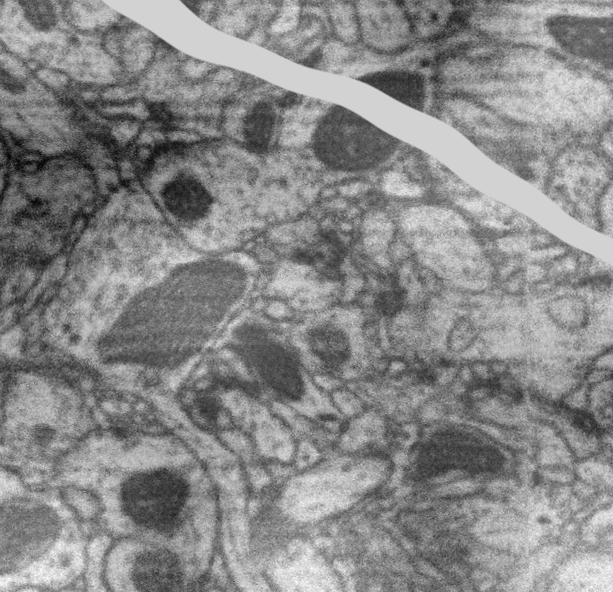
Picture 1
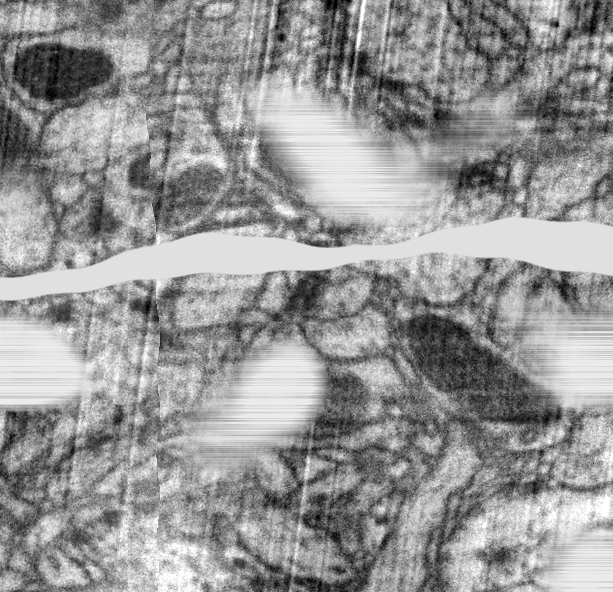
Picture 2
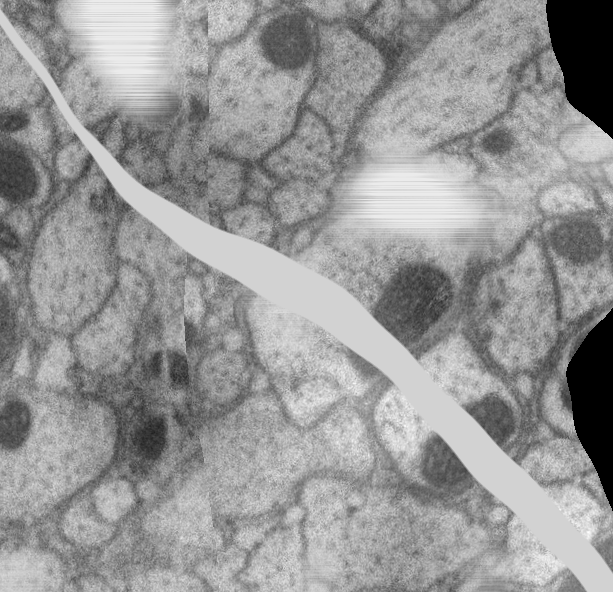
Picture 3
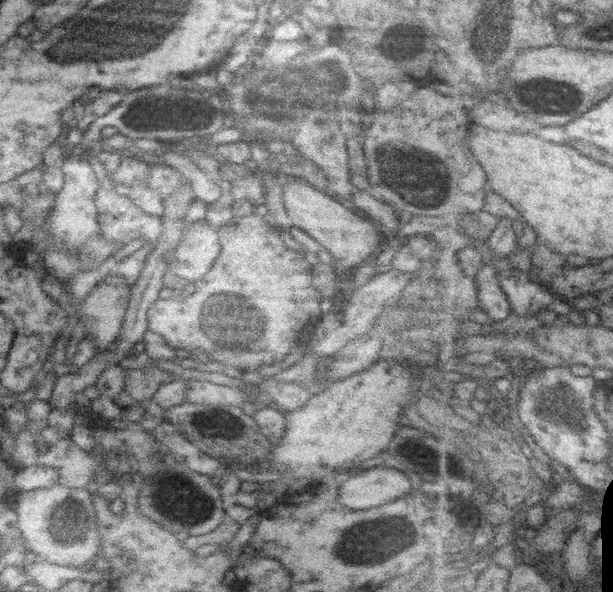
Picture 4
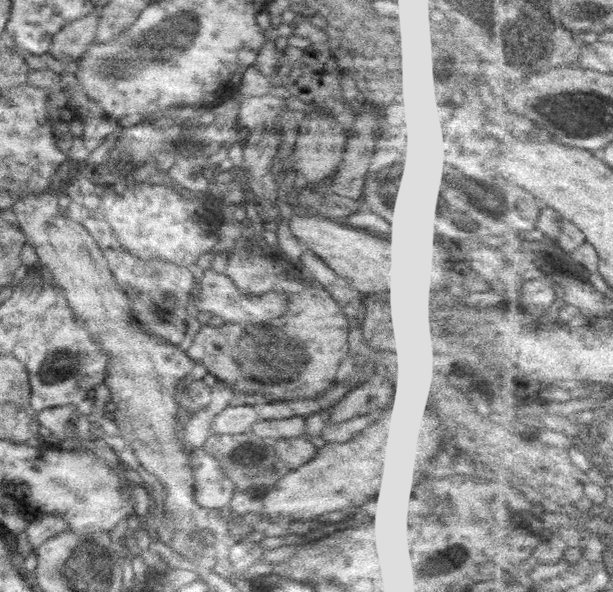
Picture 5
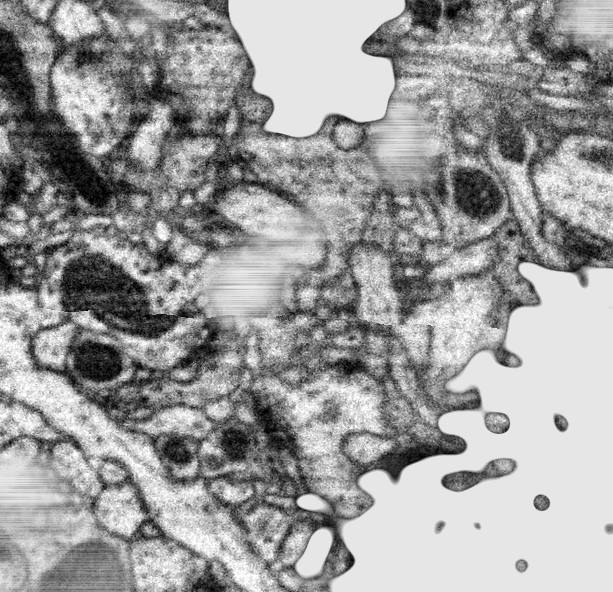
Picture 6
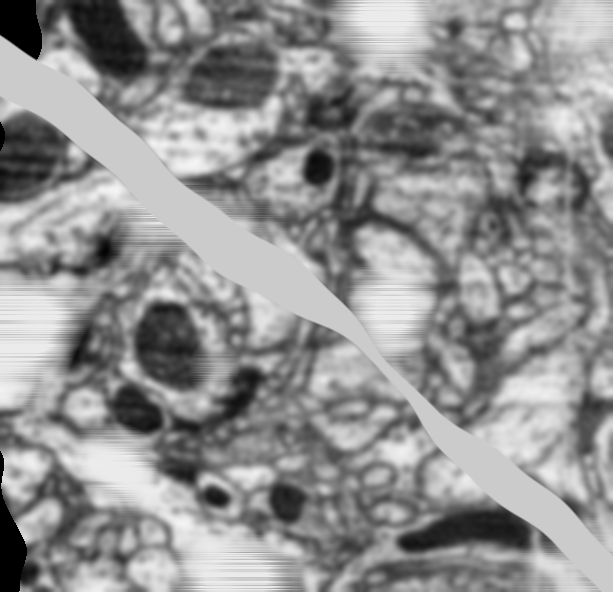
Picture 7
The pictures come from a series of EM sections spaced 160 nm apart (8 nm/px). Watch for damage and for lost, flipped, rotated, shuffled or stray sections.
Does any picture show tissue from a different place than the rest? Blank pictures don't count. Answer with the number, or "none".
3

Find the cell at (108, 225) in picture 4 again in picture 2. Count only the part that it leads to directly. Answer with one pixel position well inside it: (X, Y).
(465, 372)

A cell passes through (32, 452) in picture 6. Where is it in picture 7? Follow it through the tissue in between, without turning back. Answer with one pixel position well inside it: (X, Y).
(43, 519)

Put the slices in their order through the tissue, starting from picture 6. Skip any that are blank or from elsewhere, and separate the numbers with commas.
6, 7, 4, 5, 2, 1

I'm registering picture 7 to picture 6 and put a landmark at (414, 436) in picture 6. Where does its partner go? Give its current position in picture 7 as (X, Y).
(461, 503)

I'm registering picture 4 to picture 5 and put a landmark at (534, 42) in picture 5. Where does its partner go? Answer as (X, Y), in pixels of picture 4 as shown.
(496, 21)

